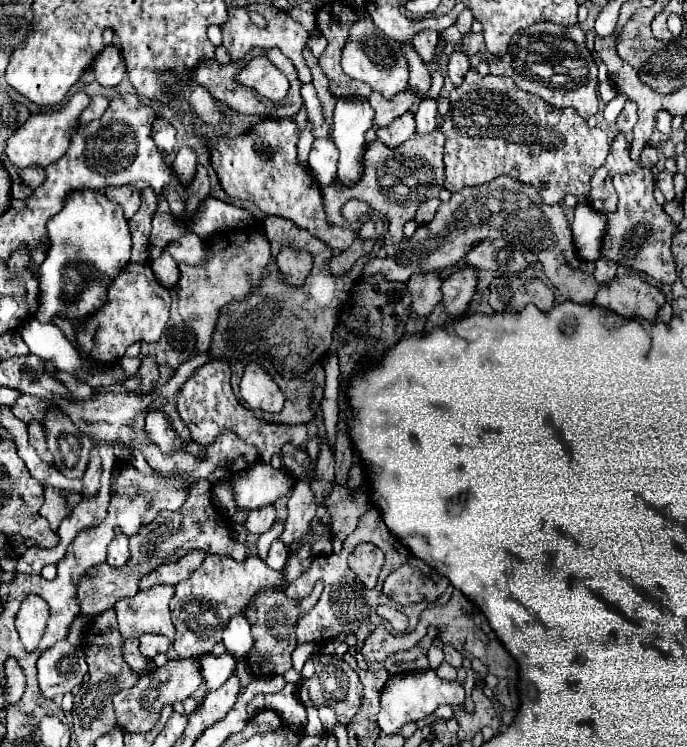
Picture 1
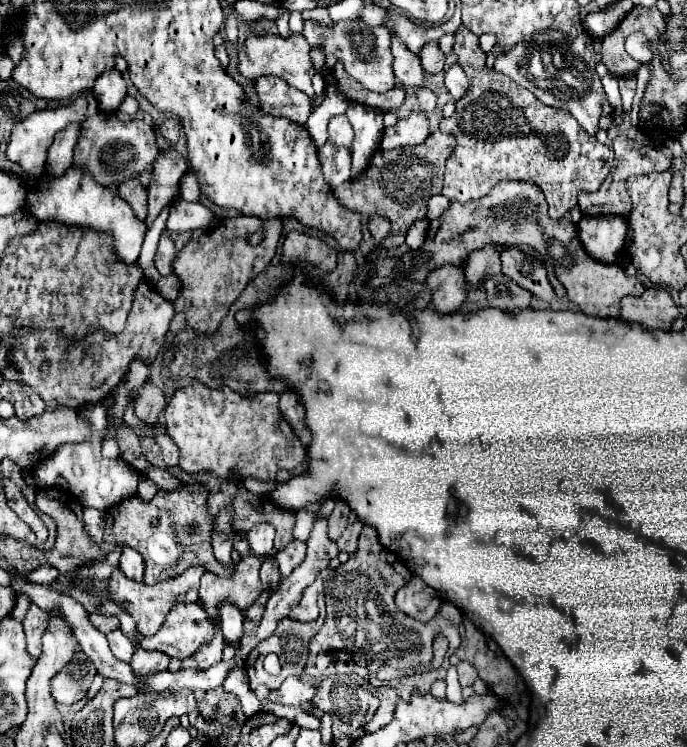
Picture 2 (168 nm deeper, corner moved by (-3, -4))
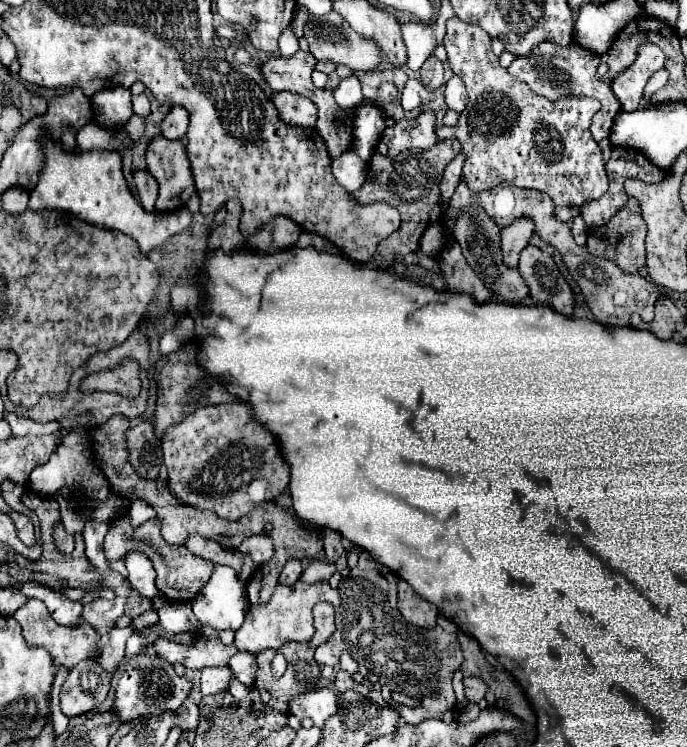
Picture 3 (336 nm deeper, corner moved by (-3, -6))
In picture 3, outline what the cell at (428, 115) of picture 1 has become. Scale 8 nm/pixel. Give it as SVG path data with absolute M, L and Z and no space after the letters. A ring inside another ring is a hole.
M409 79L403 87L403 93L401 93L403 109L411 111L423 103L427 103L427 89L421 85L419 79Z

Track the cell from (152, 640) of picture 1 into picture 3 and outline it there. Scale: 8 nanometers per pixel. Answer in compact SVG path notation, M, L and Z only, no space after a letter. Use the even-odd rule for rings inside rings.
M135 655L129 659L125 671L121 673L119 685L115 689L115 703L113 711L117 713L121 723L133 721L135 717L145 717L145 715L159 715L165 711L177 711L183 701L189 697L193 689L193 681L179 677L171 663L163 661L157 655Z

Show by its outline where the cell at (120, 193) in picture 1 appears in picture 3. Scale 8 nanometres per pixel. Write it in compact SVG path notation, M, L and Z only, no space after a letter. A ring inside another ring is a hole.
M135 171L135 185L137 185L137 191L139 191L139 197L141 197L141 205L147 213L155 211L155 201L157 201L157 191L159 191L159 185L153 181L151 173L149 171Z

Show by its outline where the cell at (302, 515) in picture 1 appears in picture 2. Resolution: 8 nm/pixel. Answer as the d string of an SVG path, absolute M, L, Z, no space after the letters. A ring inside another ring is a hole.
M293 539L283 551L277 551L275 559L279 563L281 575L287 577L305 559L305 543L299 539Z

